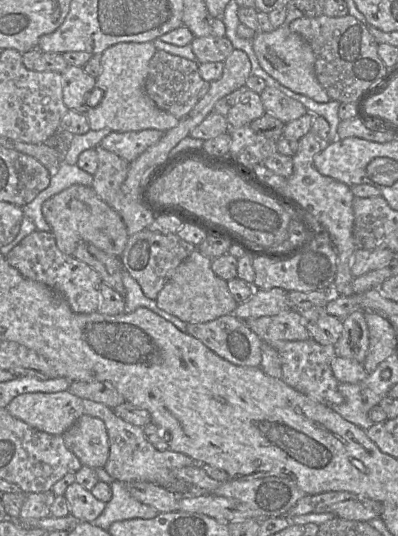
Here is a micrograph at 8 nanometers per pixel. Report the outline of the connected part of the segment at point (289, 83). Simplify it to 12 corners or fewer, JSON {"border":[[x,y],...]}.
{"border":[[283,24],[257,33],[261,68],[295,93],[331,99],[309,43]]}

